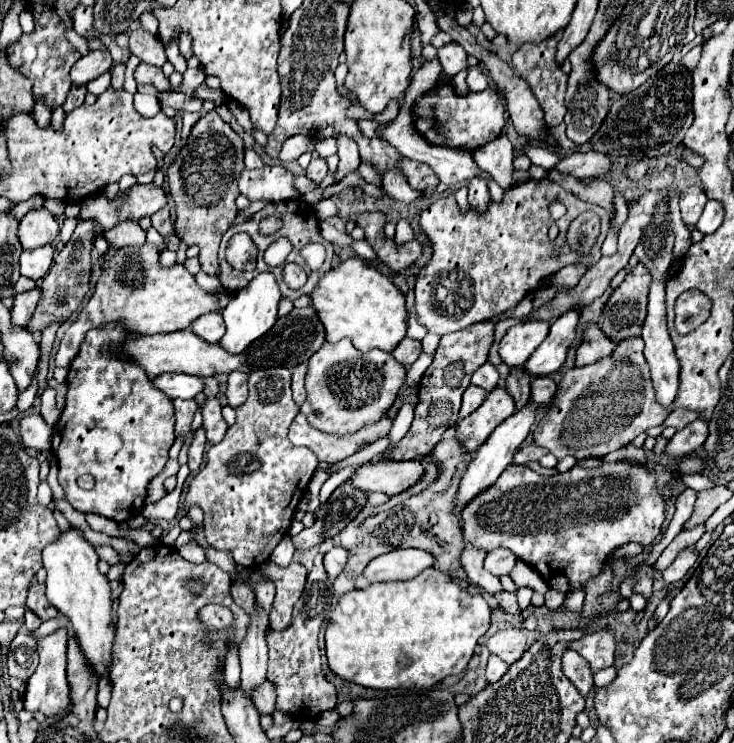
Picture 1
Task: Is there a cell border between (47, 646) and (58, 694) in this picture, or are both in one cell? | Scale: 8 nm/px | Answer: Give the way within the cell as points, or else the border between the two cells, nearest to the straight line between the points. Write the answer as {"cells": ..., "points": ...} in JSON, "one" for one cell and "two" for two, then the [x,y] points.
{"cells":"one","points":[[57,669]]}

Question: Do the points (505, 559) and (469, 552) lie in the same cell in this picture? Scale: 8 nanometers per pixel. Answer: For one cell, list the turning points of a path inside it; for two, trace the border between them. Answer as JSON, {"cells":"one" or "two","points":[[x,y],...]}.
{"cells":"two","points":[[488,552],[484,560],[484,568],[487,571],[489,571],[489,573],[492,573],[493,575],[496,575],[500,578]]}

